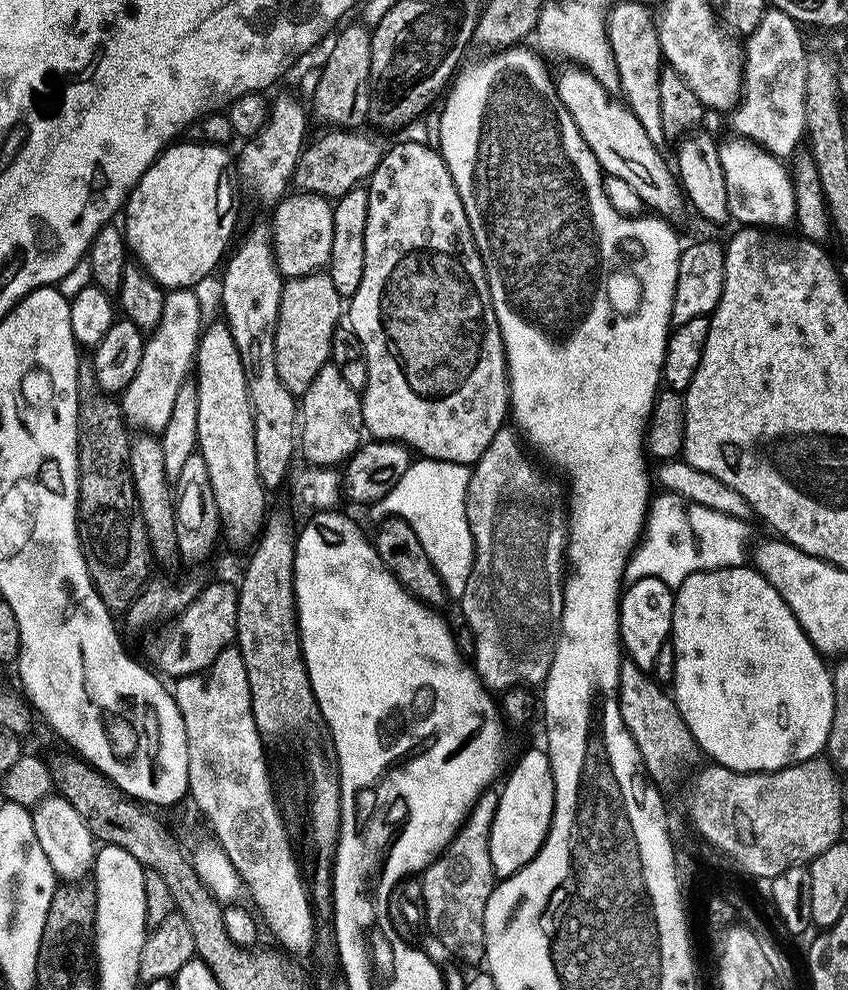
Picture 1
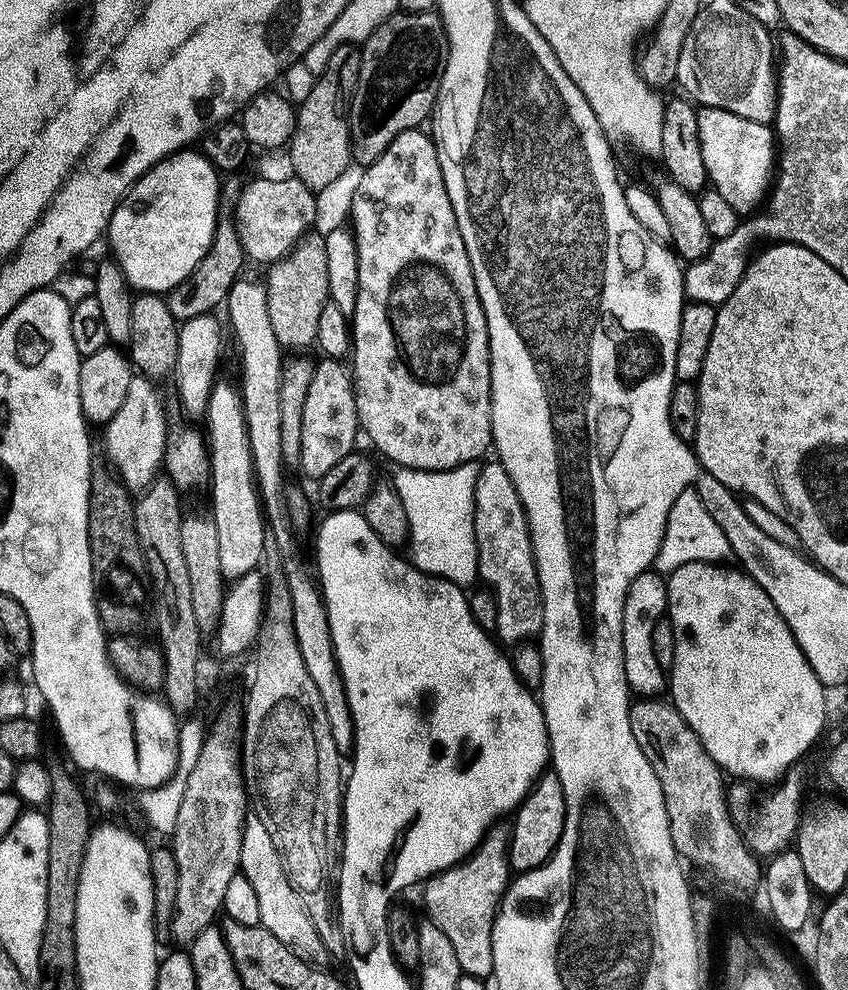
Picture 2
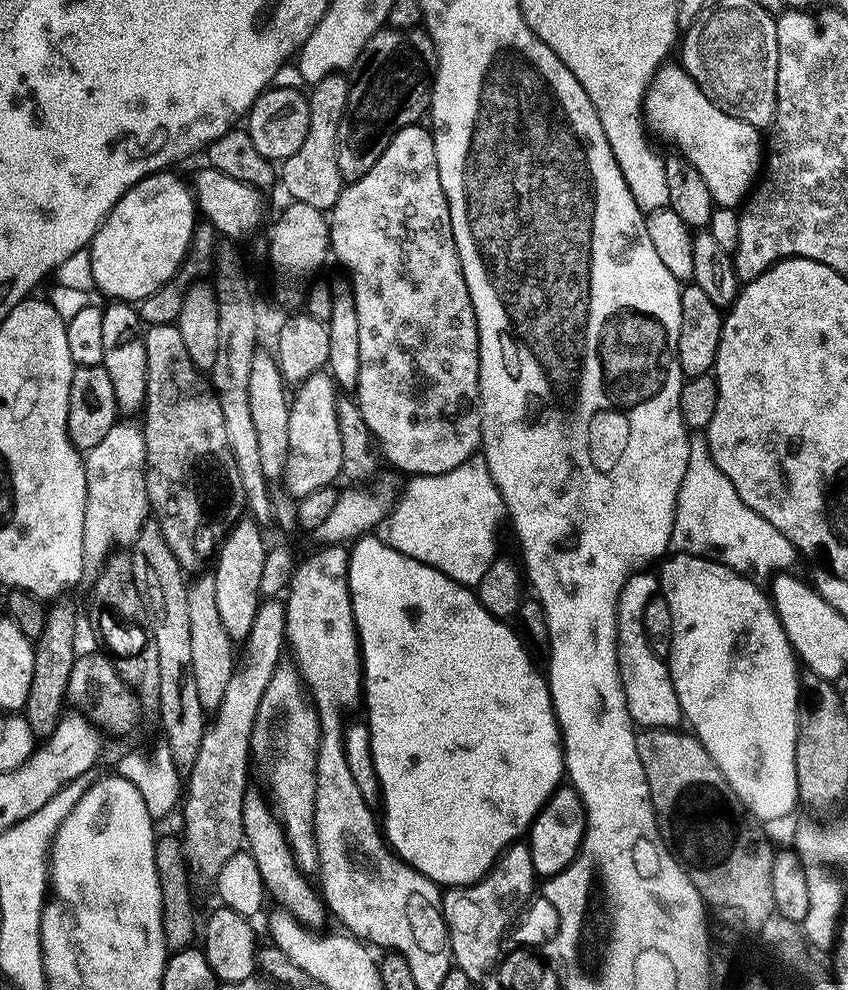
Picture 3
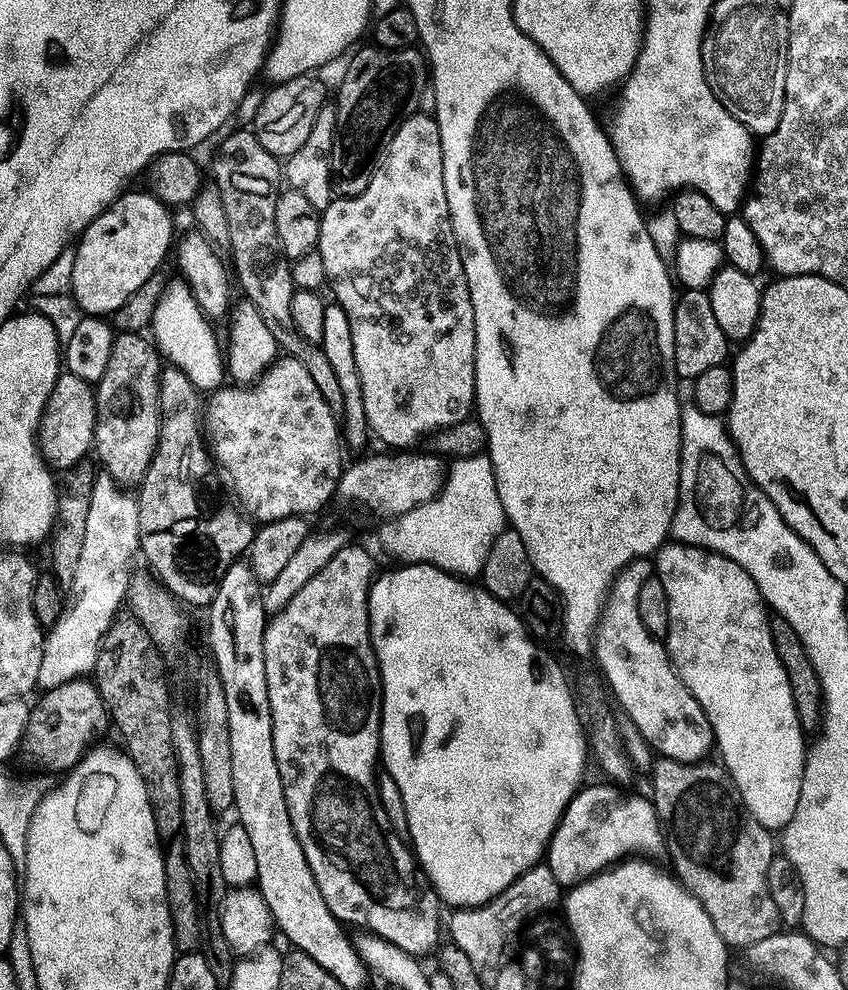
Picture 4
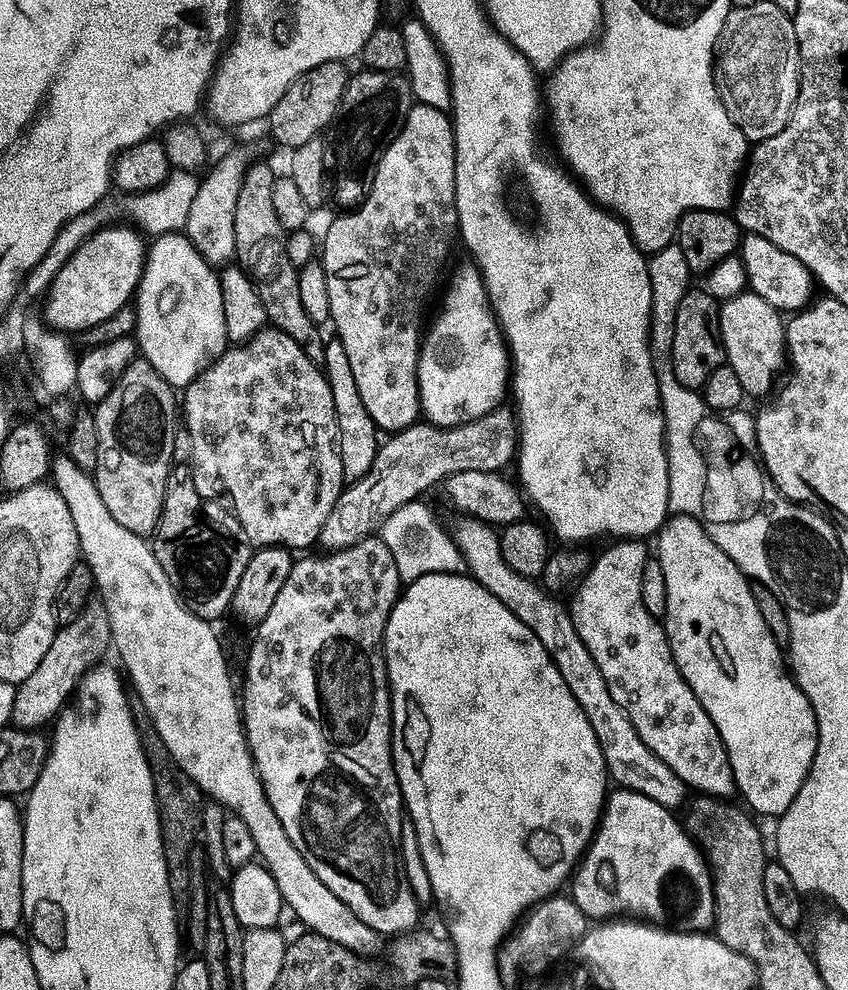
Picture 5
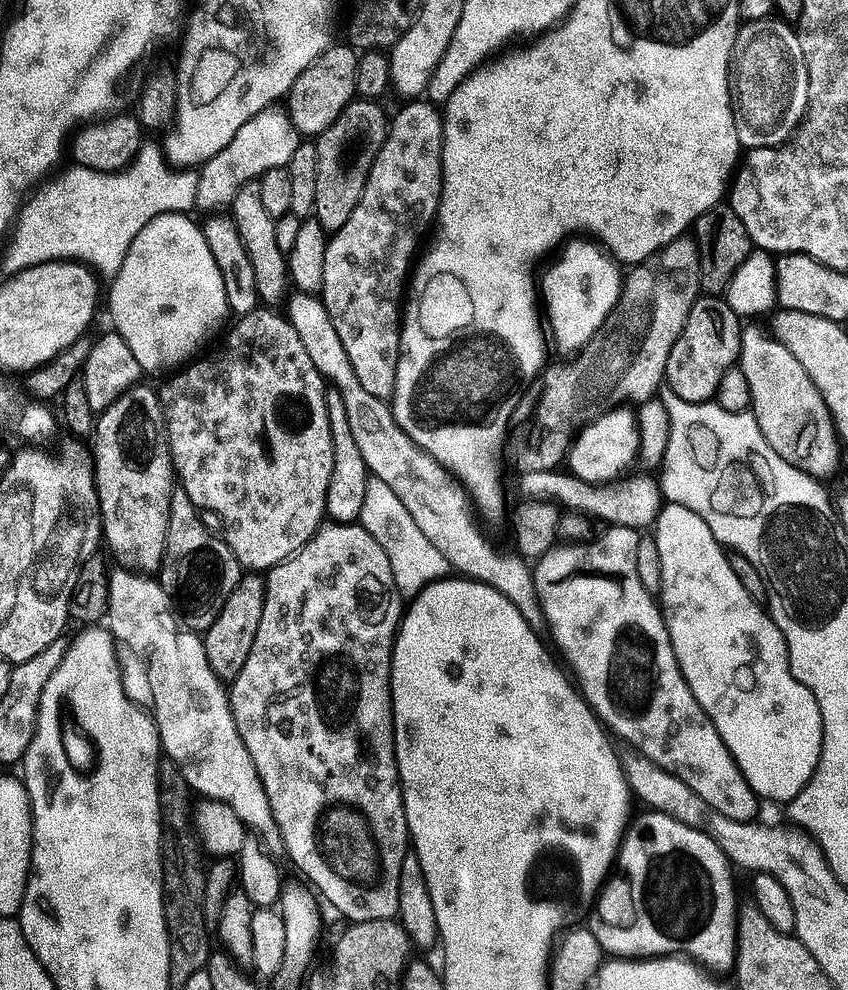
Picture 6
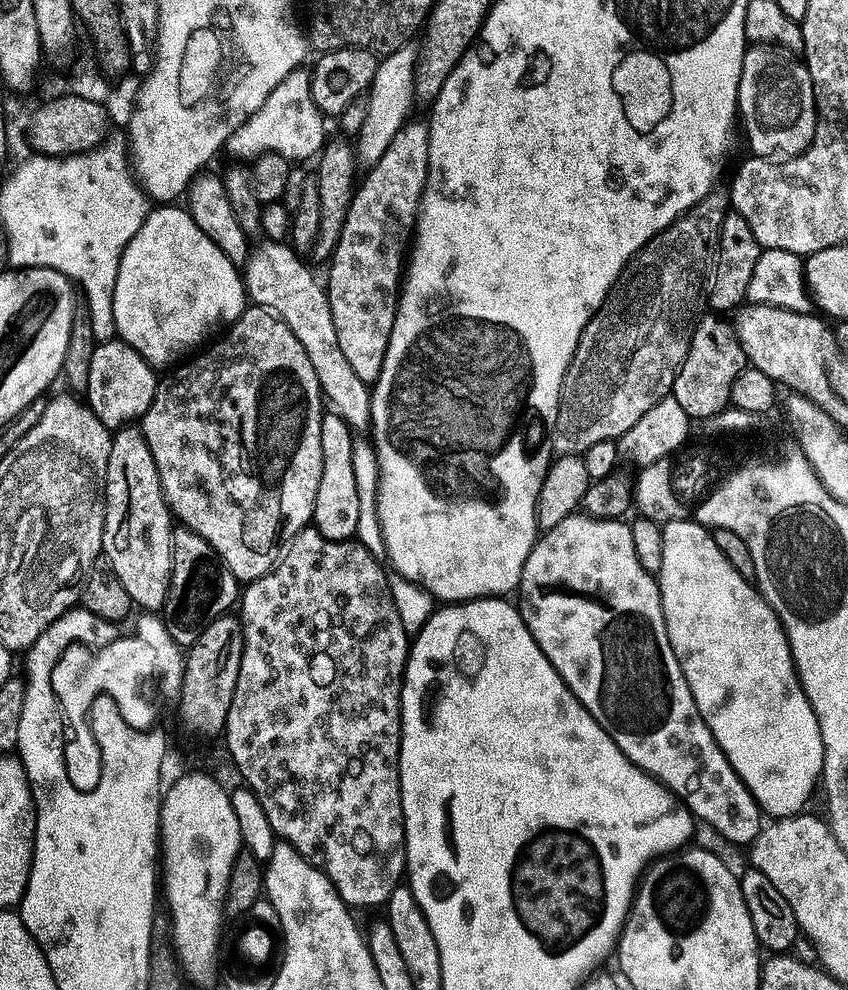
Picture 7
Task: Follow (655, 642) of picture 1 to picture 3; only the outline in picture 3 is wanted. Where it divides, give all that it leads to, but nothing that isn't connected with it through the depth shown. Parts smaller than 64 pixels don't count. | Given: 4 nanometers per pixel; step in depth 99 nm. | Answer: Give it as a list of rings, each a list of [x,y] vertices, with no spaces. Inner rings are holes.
[[[645,570],[626,582],[620,599],[620,677],[624,683],[624,693],[628,699],[628,709],[633,721],[641,729],[663,728],[676,730],[684,720],[684,711],[678,702],[678,694],[674,690],[672,676],[668,673],[668,665],[654,650],[650,648],[646,630],[643,629],[643,618],[646,606],[660,592],[660,577],[651,571]]]

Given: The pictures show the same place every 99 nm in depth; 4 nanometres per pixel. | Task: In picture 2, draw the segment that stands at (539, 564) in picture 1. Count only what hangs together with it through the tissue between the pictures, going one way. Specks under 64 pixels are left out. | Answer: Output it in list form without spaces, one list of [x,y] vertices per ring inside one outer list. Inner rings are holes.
[[[499,462],[485,463],[480,471],[480,481],[476,487],[476,550],[479,579],[491,584],[496,598],[495,631],[512,646],[527,641],[530,636],[539,635],[544,628],[544,596],[541,594],[541,580],[533,556],[532,536],[529,534],[528,518],[516,493],[514,482],[504,473]]]

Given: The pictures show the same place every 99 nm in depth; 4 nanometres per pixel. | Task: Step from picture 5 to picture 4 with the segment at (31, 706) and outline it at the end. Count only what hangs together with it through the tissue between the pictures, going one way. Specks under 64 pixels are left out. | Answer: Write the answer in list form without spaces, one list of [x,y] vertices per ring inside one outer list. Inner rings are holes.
[[[97,475],[90,502],[90,518],[86,518],[86,546],[82,546],[78,574],[70,585],[72,605],[69,603],[63,609],[44,642],[42,670],[38,670],[38,685],[44,692],[52,692],[58,686],[95,673],[106,634],[121,613],[120,603],[129,599],[134,579],[132,567],[141,551],[140,502],[128,492],[131,491],[111,476]]]

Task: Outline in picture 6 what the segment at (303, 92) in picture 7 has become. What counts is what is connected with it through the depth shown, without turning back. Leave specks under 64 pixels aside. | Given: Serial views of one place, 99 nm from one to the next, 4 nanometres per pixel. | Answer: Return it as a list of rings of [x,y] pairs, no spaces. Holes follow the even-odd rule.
[[[273,106],[258,114],[250,122],[246,122],[246,126],[238,130],[238,134],[234,134],[234,142],[230,142],[226,150],[210,158],[199,169],[196,208],[208,212],[204,214],[220,214],[231,209],[234,198],[238,198],[238,190],[259,181],[270,170],[287,168],[290,158],[294,158],[301,143],[302,136],[296,131],[285,109]]]

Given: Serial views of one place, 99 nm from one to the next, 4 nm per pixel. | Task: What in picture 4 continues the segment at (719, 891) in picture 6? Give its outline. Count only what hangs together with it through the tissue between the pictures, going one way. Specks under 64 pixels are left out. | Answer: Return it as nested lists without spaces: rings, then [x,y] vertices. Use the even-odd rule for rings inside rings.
[[[609,783],[596,784],[591,786],[585,786],[581,788],[579,795],[572,800],[570,806],[566,810],[566,814],[562,818],[562,822],[558,826],[558,830],[554,834],[554,838],[550,842],[548,847],[548,855],[546,857],[546,867],[550,870],[554,870],[554,878],[558,878],[558,882],[564,890],[571,890],[578,887],[579,884],[583,884],[585,880],[593,880],[599,872],[606,872],[609,868],[615,868],[617,864],[629,859],[629,858],[660,858],[656,856],[664,856],[666,852],[666,829],[663,824],[660,823],[660,815],[656,812],[656,805],[652,803],[651,799],[647,795],[644,796],[627,796],[624,790],[619,787],[611,786]]]

